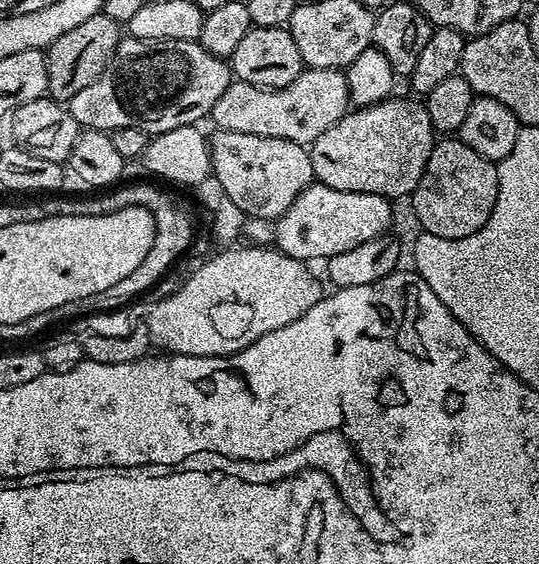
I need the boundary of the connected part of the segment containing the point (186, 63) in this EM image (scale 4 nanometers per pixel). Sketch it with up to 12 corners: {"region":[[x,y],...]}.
{"region":[[196,40],[119,41],[70,115],[148,136],[201,123],[229,65]]}

